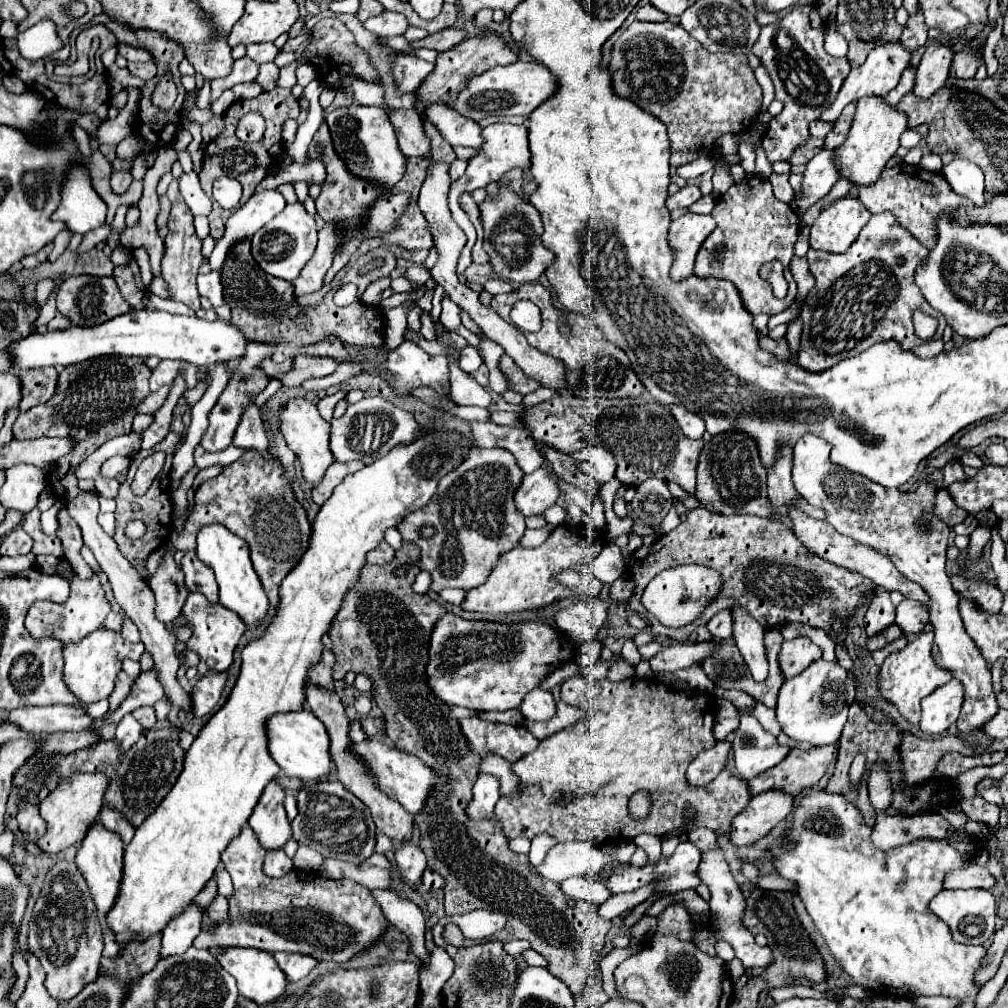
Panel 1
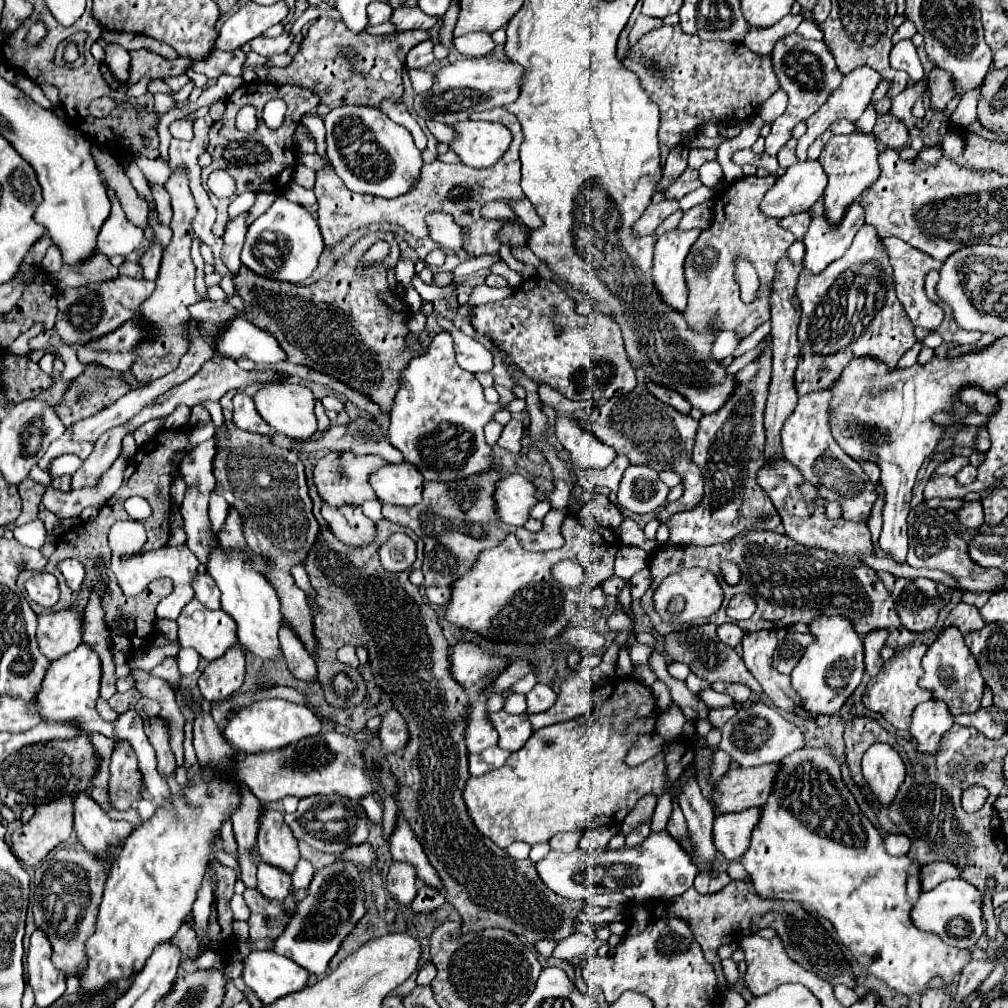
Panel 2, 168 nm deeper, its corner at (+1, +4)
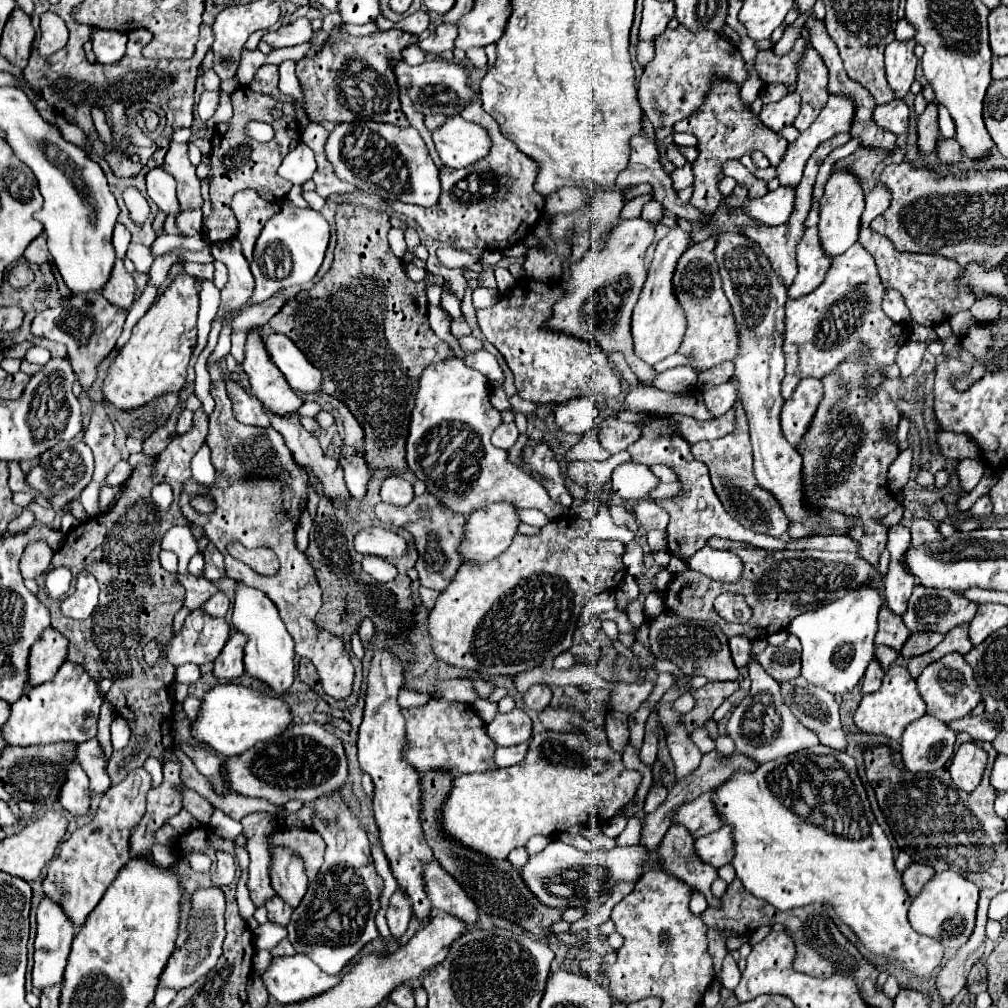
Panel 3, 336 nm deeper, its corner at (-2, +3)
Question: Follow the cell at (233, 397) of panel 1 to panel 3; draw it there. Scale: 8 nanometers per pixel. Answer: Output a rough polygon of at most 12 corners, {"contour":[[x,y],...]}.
{"contour":[[212,544],[204,552],[202,578],[224,576],[224,558]]}

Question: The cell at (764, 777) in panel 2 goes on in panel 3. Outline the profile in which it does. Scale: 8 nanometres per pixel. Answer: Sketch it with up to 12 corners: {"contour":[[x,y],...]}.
{"contour":[[712,792],[676,810],[672,824],[684,826],[692,838],[722,826],[710,804]]}

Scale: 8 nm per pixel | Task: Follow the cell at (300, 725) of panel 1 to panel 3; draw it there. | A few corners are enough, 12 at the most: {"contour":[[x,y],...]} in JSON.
{"contour":[[228,682],[204,694],[194,740],[220,758],[282,734],[280,698]]}

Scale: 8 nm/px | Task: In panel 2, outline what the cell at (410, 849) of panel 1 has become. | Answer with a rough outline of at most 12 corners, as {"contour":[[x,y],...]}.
{"contour":[[393,861],[389,893],[403,905],[417,895],[417,871],[407,861]]}

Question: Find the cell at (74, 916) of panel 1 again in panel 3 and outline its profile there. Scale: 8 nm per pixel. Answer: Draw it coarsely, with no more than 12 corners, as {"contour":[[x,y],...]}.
{"contour":[[150,774],[108,788],[48,866],[44,896],[82,926],[144,814]]}

